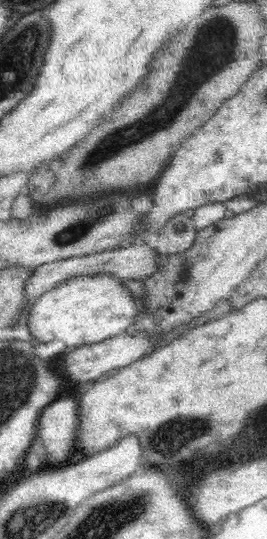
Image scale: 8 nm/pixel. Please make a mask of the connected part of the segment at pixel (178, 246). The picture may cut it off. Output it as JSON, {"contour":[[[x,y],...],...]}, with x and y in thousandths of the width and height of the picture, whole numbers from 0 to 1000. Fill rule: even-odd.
{"contour":[[[663,397],[603,423],[581,464],[618,473],[693,466],[723,455],[738,430],[715,403]]]}

